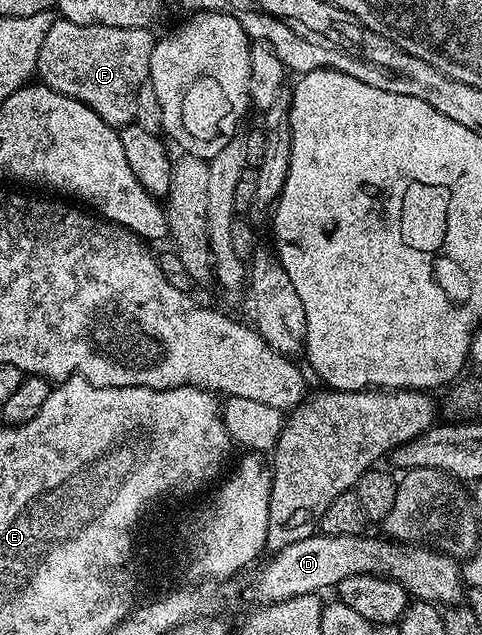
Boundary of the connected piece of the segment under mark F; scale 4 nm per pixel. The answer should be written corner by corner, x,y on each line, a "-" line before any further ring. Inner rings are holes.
55,19
48,34
44,34
44,46
40,46
37,79
68,98
84,102
84,106
96,110
104,122
121,130
135,123
136,94
140,86
147,83
156,43
152,33
150,28
84,26

